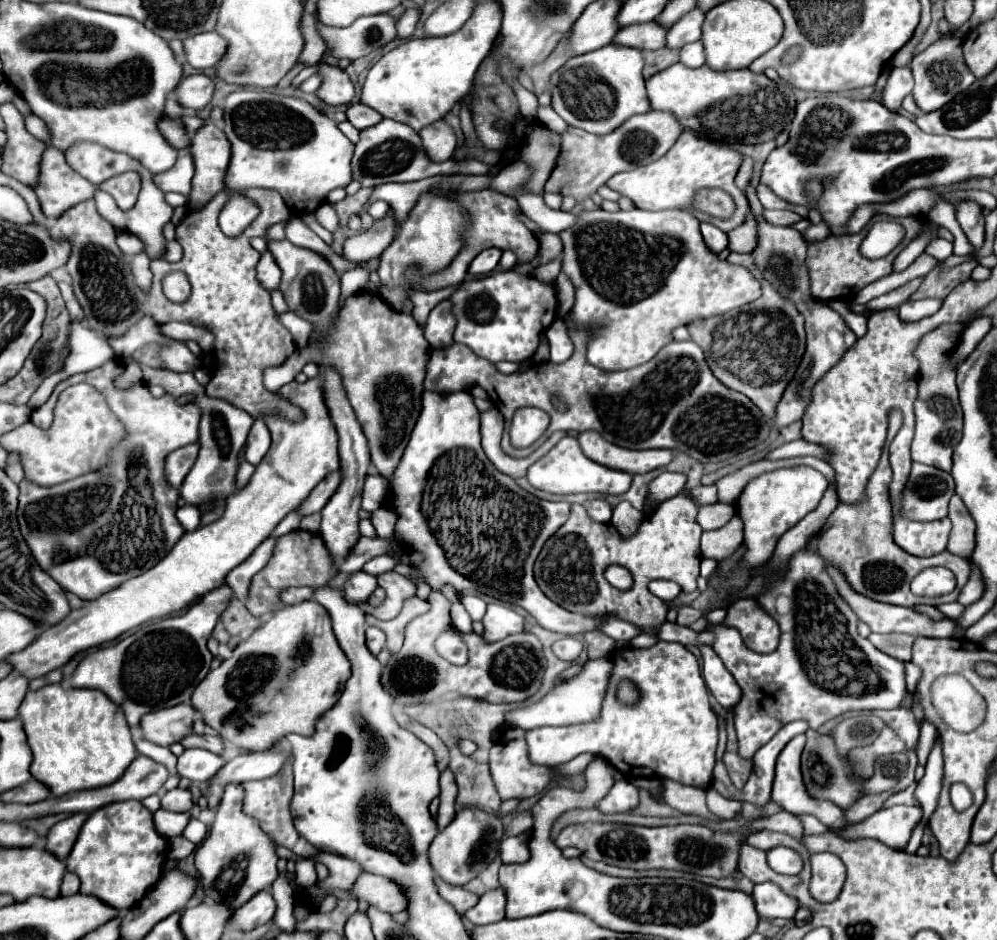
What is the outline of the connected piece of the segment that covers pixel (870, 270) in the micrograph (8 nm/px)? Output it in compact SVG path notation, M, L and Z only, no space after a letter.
M904 217L900 219L902 221L902 227L906 229L906 235L902 239L902 243L886 257L882 259L866 259L860 255L858 247L862 243L862 239L866 237L866 231L870 229L864 227L860 233L854 233L854 235L844 235L844 237L826 237L824 241L820 243L808 243L808 257L806 257L806 265L810 269L810 283L812 283L812 293L816 295L816 299L822 299L822 301L830 301L830 299L852 299L862 287L886 277L892 273L892 263L896 259L896 255L904 249L904 245L908 245L910 239L914 239L920 229L922 229L922 219L918 217Z

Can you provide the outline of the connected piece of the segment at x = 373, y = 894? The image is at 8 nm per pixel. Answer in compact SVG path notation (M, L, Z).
M362 873L352 891L356 899L364 899L366 903L376 905L380 911L386 913L406 911L408 907L408 897L402 891L402 887L398 887L398 883L392 883L392 879L386 879L382 875Z

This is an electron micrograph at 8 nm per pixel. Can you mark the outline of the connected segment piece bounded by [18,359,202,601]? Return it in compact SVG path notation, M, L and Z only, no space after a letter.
M112 359L98 369L72 375L56 385L46 403L38 407L30 419L34 425L48 429L53 422L58 395L68 385L88 383L106 397L110 409L128 427L128 439L116 447L112 463L106 469L80 475L54 487L40 487L26 479L20 483L18 523L36 563L40 563L64 591L84 601L96 599L144 573L144 565L146 569L154 567L184 535L176 519L178 491L166 481L164 461L170 451L198 441L202 409L196 403L180 405L176 397L168 393L156 399L144 383L124 391L116 389L114 377L122 369L124 367Z

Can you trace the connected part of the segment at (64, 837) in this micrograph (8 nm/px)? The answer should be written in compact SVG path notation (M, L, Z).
M76 813L76 815L70 815L70 817L58 821L46 837L46 849L64 861L70 853L70 847L74 845L74 839L78 839L78 833L80 833L86 817L88 817L86 813Z

